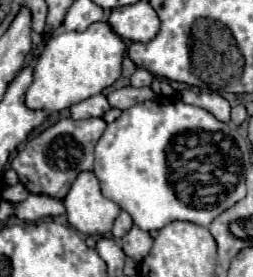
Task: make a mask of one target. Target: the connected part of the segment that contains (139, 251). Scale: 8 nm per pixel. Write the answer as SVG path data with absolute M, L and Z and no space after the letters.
M133 227L121 241L119 241L121 249L125 251L125 255L133 257L135 261L143 261L145 255L149 253L151 245L153 245L153 239L147 231L141 231L139 227Z

